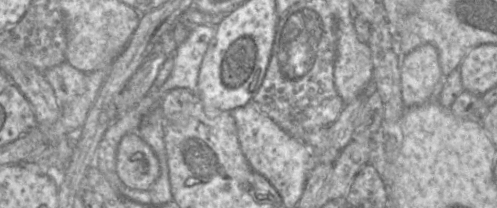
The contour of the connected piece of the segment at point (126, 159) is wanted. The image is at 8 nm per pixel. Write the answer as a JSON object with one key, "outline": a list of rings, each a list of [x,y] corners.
{"outline":[[[130,132],[118,145],[116,170],[126,187],[147,190],[157,180],[160,166],[152,148],[137,132]]]}

